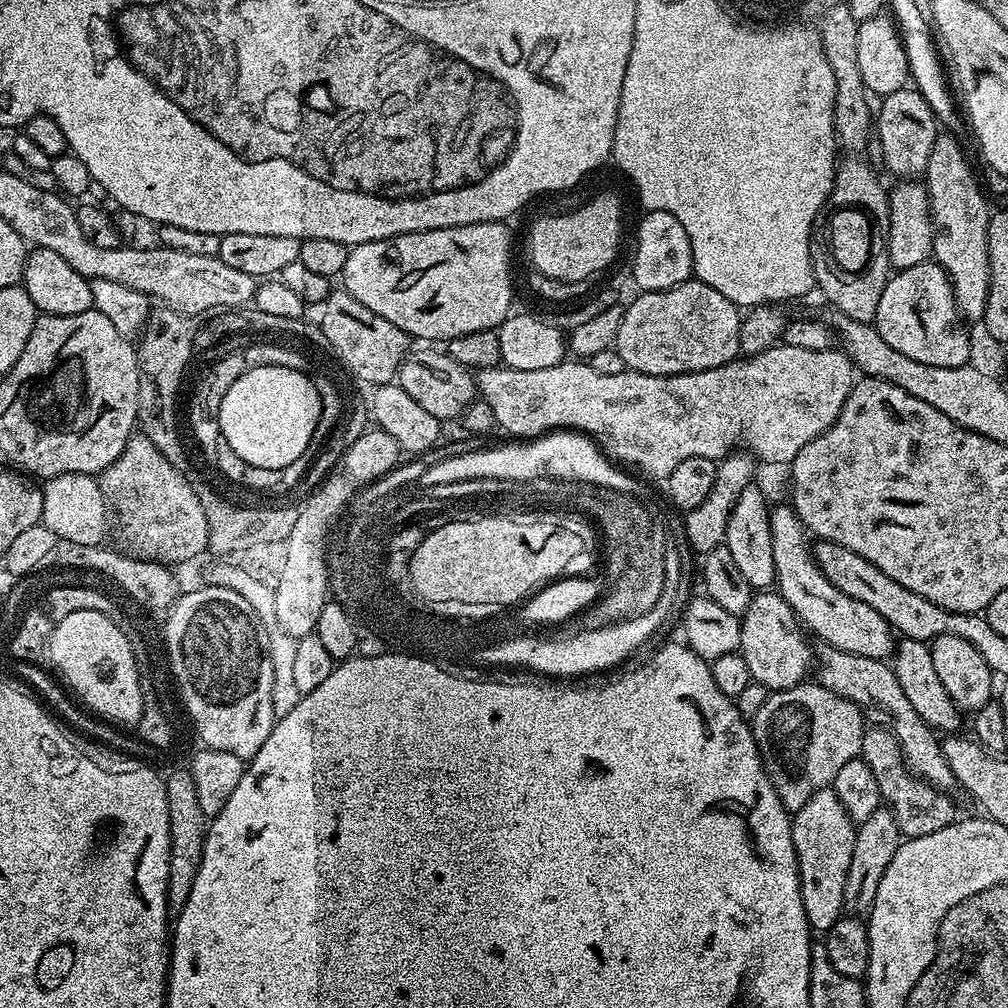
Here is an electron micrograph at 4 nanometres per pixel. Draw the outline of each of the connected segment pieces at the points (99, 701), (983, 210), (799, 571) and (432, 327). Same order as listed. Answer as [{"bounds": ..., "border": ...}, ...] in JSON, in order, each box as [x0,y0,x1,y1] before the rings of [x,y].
[{"bounds":[48,607,144,726],"border":[[[77,607],[75,610],[68,611],[66,618],[55,621],[52,636],[49,638],[48,659],[51,667],[52,665],[56,667],[55,675],[67,685],[71,695],[89,713],[116,726],[139,725],[144,713],[144,699],[142,698],[138,666],[134,662],[132,643],[128,640],[128,633],[120,629],[114,622],[110,622],[110,618],[106,618],[106,614],[98,614],[98,610],[82,610]]]},{"bounds":[922,135,990,321],"border":[[[937,135],[930,162],[922,177],[928,189],[932,210],[932,256],[941,264],[952,283],[956,308],[965,321],[983,321],[990,288],[988,257],[988,217],[990,207],[984,201],[985,189],[976,181],[963,143],[953,135]]]},{"bounds":[770,507,894,661],"border":[[[773,507],[770,515],[770,530],[774,542],[775,587],[780,597],[794,610],[801,625],[813,637],[816,635],[817,641],[829,644],[830,647],[842,650],[846,654],[887,661],[894,651],[894,630],[888,625],[886,618],[882,618],[878,610],[866,606],[866,602],[858,602],[858,598],[842,594],[842,590],[838,590],[838,586],[834,586],[822,574],[810,547],[810,533],[791,507]]]},{"bounds":[342,222,512,342],"border":[[[504,222],[454,226],[453,228],[443,228],[442,230],[411,232],[410,234],[395,236],[393,240],[375,240],[374,242],[366,242],[365,244],[349,247],[346,266],[342,273],[343,287],[354,298],[358,298],[358,302],[362,302],[362,306],[374,310],[374,314],[382,314],[382,318],[394,322],[394,326],[398,326],[404,332],[407,332],[409,337],[416,339],[417,336],[418,339],[424,340],[420,342],[432,342],[428,340],[447,342],[462,334],[474,334],[475,332],[499,329],[500,325],[508,319],[510,315],[508,307],[512,304],[512,272],[508,269],[508,259],[512,256],[512,236],[508,233],[508,226]]]}]

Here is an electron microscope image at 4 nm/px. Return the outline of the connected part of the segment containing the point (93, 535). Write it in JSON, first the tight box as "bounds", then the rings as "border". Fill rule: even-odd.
{"bounds":[41,474,110,546],"border":[[[62,474],[45,479],[42,484],[41,521],[55,534],[57,540],[96,546],[105,543],[104,535],[110,524],[108,499],[102,494],[99,479],[95,475]]]}

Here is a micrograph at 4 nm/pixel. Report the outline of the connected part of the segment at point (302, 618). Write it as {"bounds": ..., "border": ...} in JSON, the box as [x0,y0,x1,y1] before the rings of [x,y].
{"bounds":[274,476,354,638],"border":[[[328,476],[305,498],[304,505],[295,513],[297,522],[287,538],[290,544],[287,568],[284,569],[283,583],[279,583],[278,593],[274,593],[274,610],[278,613],[278,626],[282,626],[286,634],[299,638],[313,635],[316,631],[318,614],[322,614],[321,601],[324,600],[326,591],[326,576],[321,563],[324,539],[333,535],[353,497],[354,485],[349,476]]]}

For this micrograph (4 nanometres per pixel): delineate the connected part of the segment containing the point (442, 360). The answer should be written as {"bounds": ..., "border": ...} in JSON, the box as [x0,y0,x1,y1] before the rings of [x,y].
{"bounds":[398,346,477,422],"border":[[[424,346],[421,352],[409,351],[400,364],[398,383],[418,406],[422,406],[429,414],[434,414],[442,422],[455,421],[464,415],[468,405],[477,399],[476,381],[473,373],[454,358],[448,356],[447,351],[431,352],[431,347]]]}

